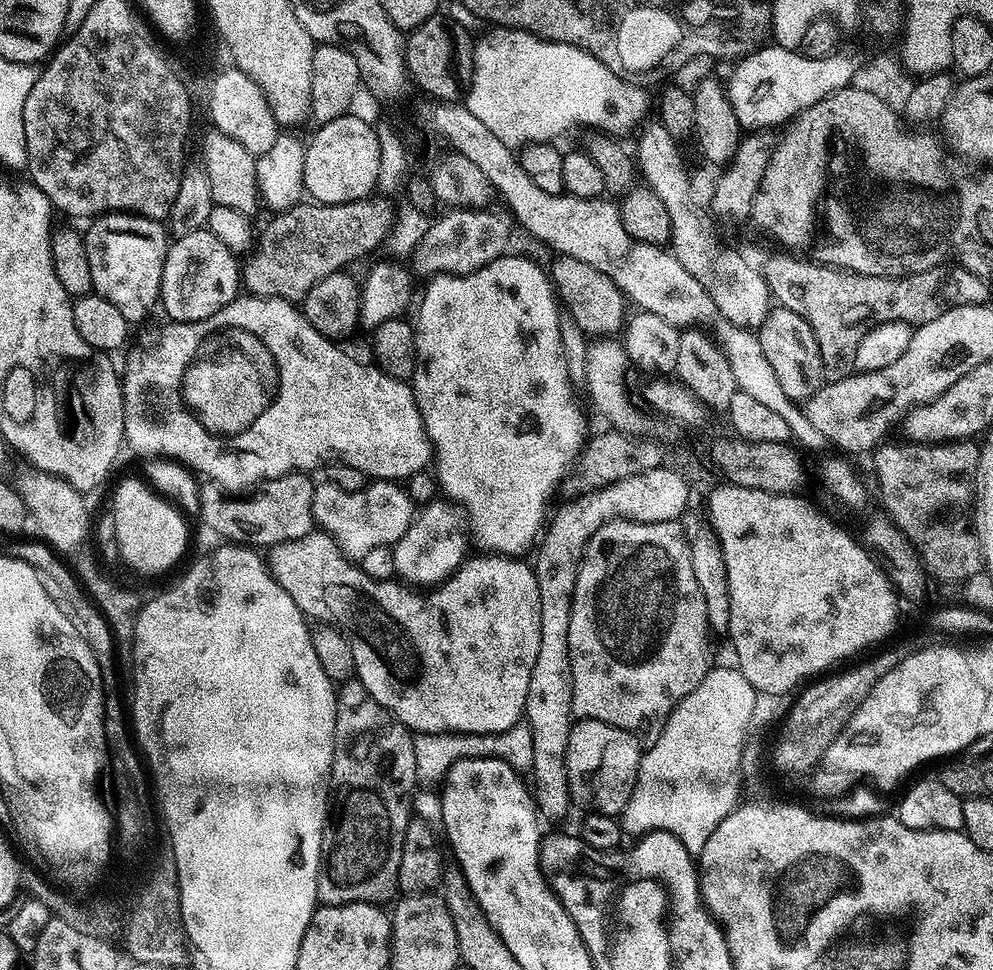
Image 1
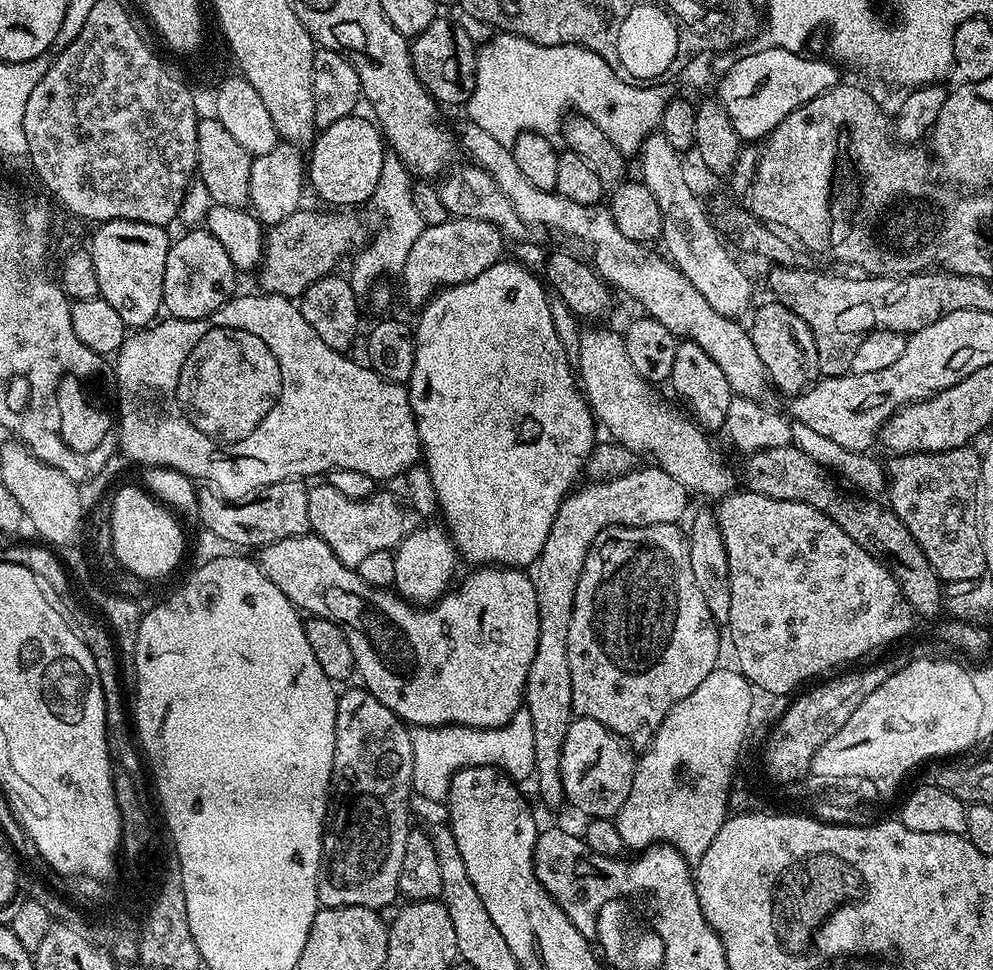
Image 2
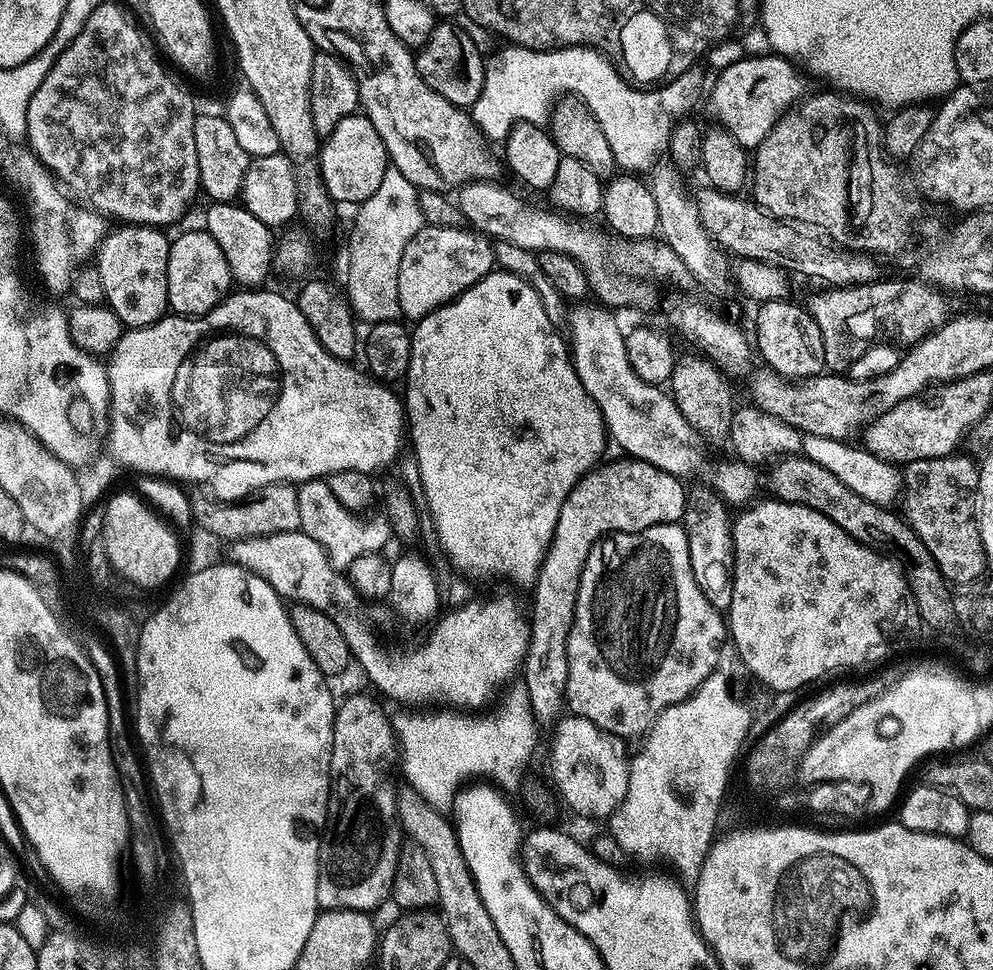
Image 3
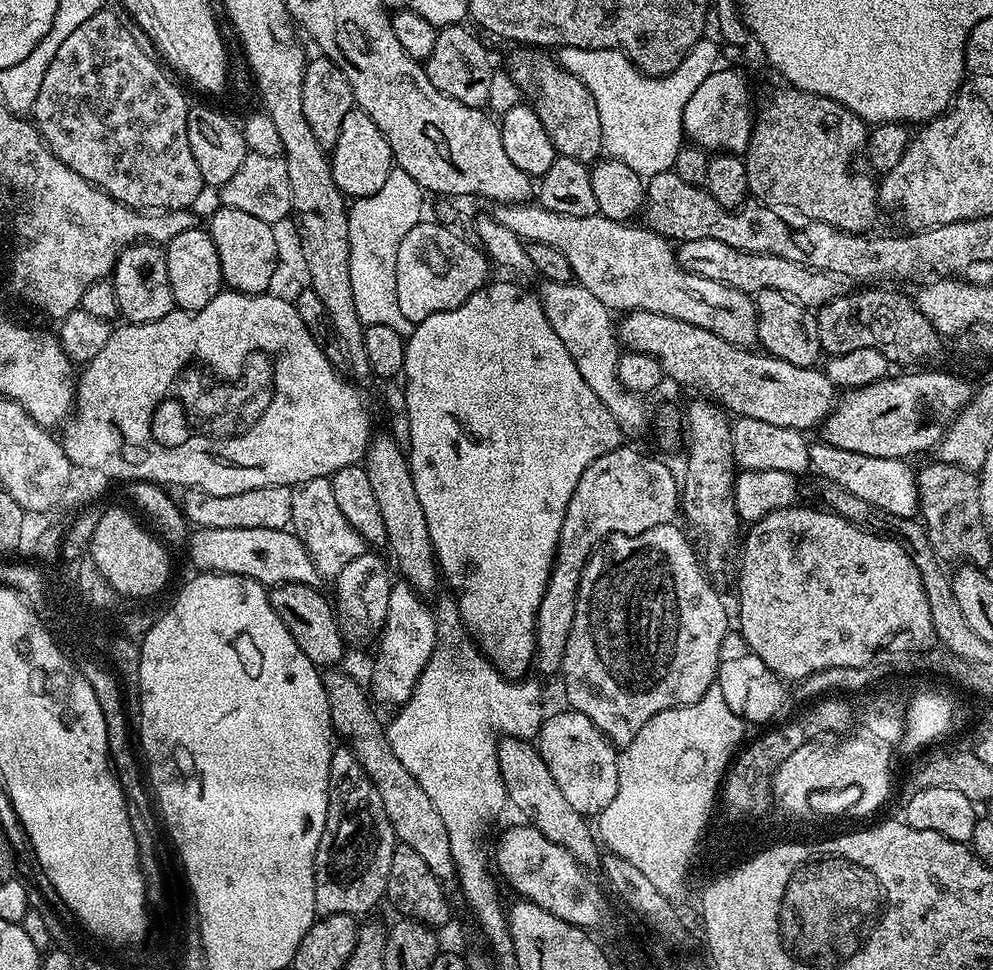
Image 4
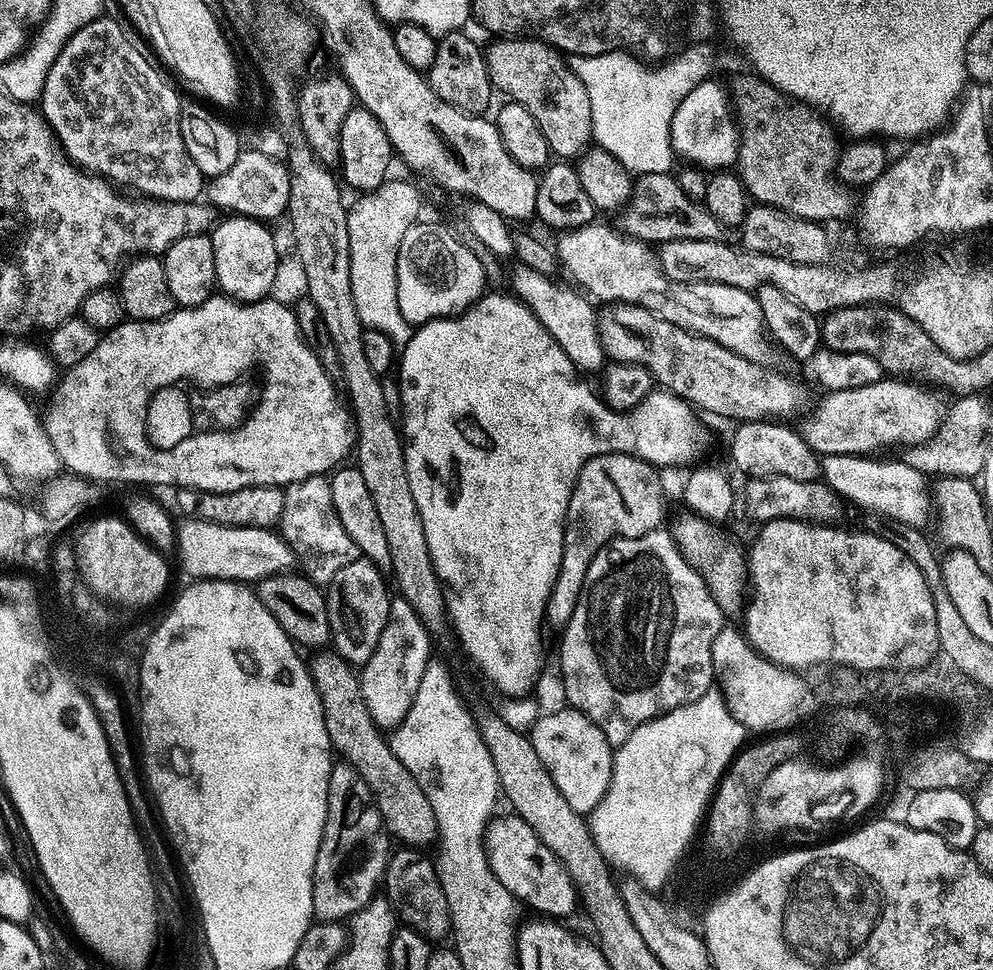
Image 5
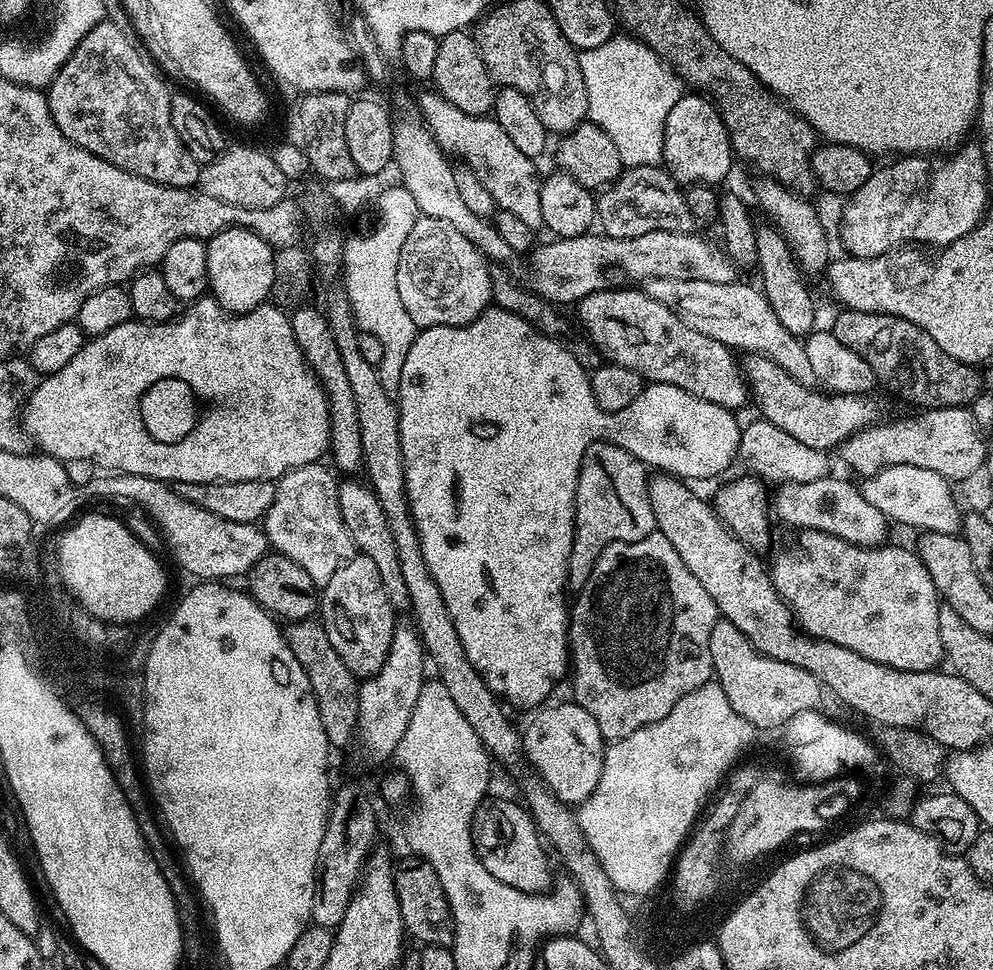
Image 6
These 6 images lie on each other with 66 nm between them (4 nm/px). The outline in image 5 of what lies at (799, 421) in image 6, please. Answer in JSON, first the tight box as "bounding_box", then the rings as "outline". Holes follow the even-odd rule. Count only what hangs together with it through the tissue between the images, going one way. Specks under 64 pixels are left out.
{"bounding_box":[798,378,942,457],"outline":[[[885,378],[858,390],[824,392],[812,413],[798,424],[800,437],[821,457],[834,454],[866,456],[890,444],[924,444],[942,419],[942,404],[935,391],[915,382]]]}

